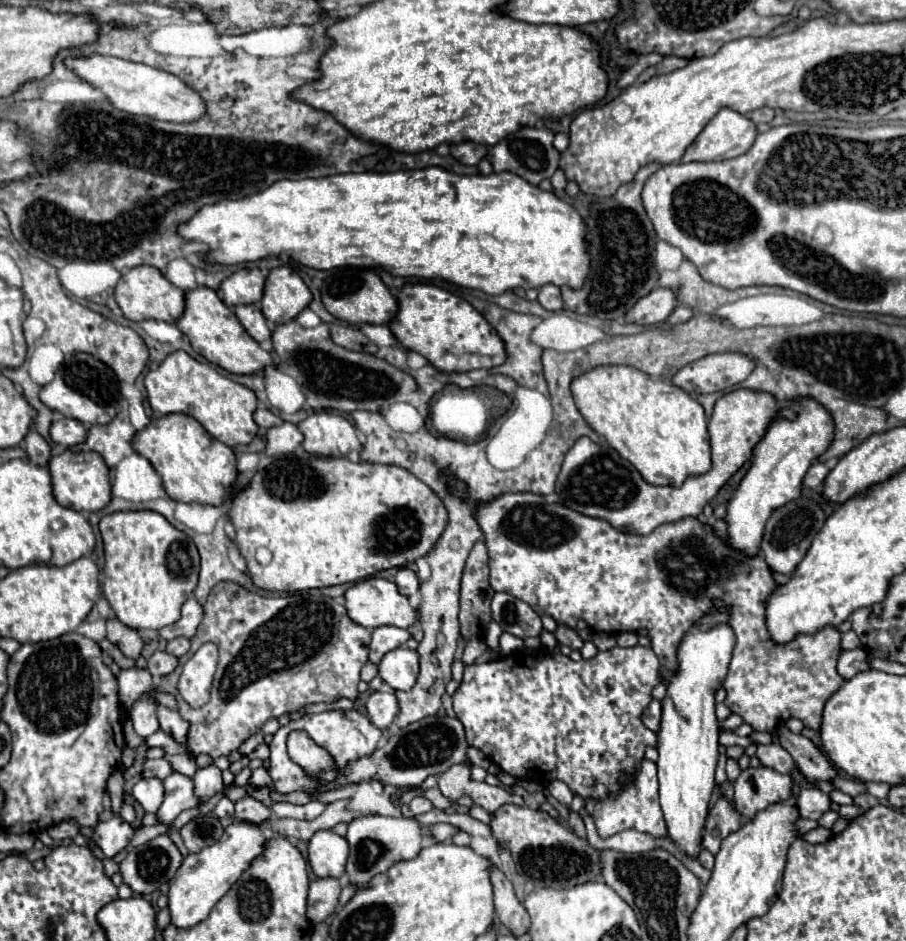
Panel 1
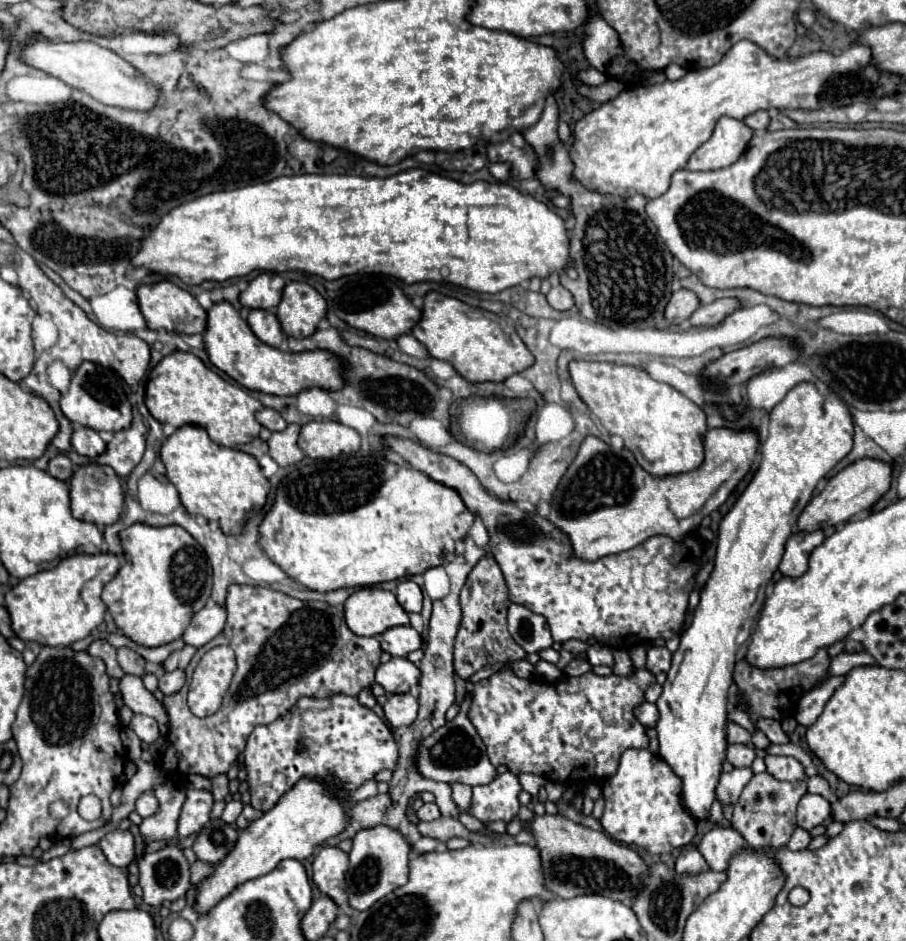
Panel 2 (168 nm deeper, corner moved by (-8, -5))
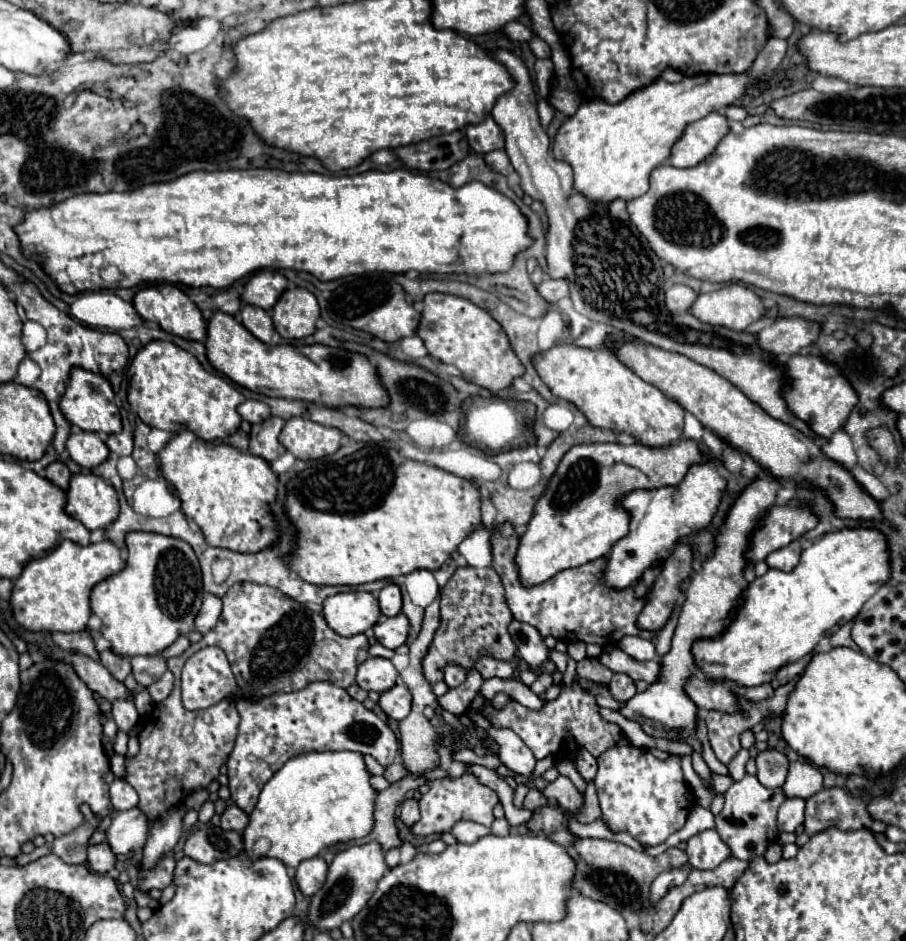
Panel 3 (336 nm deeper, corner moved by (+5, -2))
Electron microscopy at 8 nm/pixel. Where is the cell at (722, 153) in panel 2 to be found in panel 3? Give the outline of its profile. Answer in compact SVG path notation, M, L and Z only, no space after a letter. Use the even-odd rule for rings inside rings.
M711 112L705 118L687 124L681 138L673 144L667 164L677 168L689 168L693 164L699 164L713 152L717 140L721 140L725 132L729 132L729 126L727 118L721 112Z

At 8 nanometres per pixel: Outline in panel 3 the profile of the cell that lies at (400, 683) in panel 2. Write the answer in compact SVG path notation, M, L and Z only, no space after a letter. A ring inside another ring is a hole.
M367 658L359 670L357 670L357 678L355 678L357 686L363 690L375 690L375 692L385 692L389 688L395 686L397 682L397 670L391 664L391 660L385 658Z

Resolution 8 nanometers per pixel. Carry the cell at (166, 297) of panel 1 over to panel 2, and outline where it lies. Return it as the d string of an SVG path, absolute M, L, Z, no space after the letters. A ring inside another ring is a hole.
M170 281L140 285L136 289L136 297L138 297L138 305L142 307L146 325L150 329L166 329L170 333L186 333L186 335L204 333L206 329L206 311L202 309L202 305L196 301L194 295L190 295L188 291L180 289Z

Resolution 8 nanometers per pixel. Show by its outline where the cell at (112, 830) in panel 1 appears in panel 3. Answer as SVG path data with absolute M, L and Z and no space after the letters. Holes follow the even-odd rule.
M101 842L87 850L87 864L93 872L107 874L115 866L115 854L109 852L109 848L105 848L105 842Z

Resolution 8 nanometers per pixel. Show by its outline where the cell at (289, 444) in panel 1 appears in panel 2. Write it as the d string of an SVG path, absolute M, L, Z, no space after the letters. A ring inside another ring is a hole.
M288 425L284 431L272 433L268 439L270 445L270 457L280 465L288 467L298 461L302 461L304 451L298 447L298 435L300 435L300 425Z

